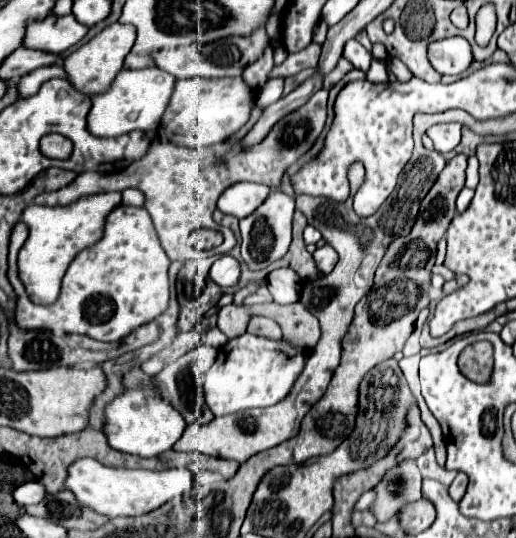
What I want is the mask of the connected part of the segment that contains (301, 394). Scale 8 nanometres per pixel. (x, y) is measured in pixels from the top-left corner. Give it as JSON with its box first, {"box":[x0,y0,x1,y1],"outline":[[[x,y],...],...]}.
{"box":[174,145,444,463],"outline":[[[416,145],[416,151],[410,159],[410,169],[404,171],[404,183],[396,189],[396,193],[384,201],[384,205],[380,207],[380,213],[374,213],[372,217],[358,217],[352,209],[352,199],[348,199],[346,203],[332,203],[330,199],[318,199],[318,197],[296,197],[296,209],[302,211],[308,219],[310,225],[314,225],[320,233],[322,233],[322,239],[336,249],[336,253],[340,255],[340,261],[336,263],[334,271],[316,279],[316,281],[302,281],[302,291],[300,291],[300,303],[318,319],[320,323],[320,339],[318,343],[308,349],[308,357],[306,357],[306,363],[304,363],[304,369],[302,373],[298,375],[296,383],[292,385],[290,393],[276,405],[272,407],[264,407],[264,409],[246,409],[246,411],[236,411],[236,413],[230,413],[230,415],[224,415],[224,417],[214,417],[210,423],[192,423],[184,429],[182,437],[178,439],[178,443],[174,443],[174,451],[198,451],[198,453],[204,453],[204,455],[212,455],[212,457],[224,457],[224,459],[234,459],[238,463],[244,463],[250,455],[256,455],[258,451],[264,451],[264,449],[270,449],[290,437],[294,437],[298,433],[298,427],[300,427],[300,421],[302,421],[302,415],[306,415],[306,411],[310,411],[310,407],[322,397],[322,393],[326,391],[328,387],[328,381],[332,379],[332,371],[334,367],[338,367],[338,359],[340,359],[340,341],[342,341],[342,335],[346,333],[346,327],[350,325],[350,319],[354,315],[354,305],[362,299],[362,295],[366,295],[366,291],[370,291],[372,287],[372,279],[374,279],[374,271],[380,263],[380,259],[384,257],[384,251],[388,247],[388,243],[396,237],[396,235],[406,235],[410,233],[410,227],[418,215],[418,209],[420,209],[420,201],[424,199],[424,195],[430,191],[430,187],[434,185],[434,179],[438,177],[438,173],[444,169],[444,159],[440,153],[436,151],[428,151],[424,145]]]}

